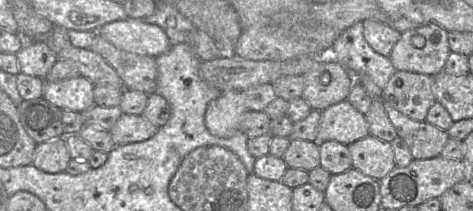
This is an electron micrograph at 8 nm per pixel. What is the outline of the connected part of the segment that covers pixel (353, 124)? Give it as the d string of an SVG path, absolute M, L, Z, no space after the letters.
M348 100L321 112L318 142L338 141L344 145L351 145L368 135L365 114L355 109Z

